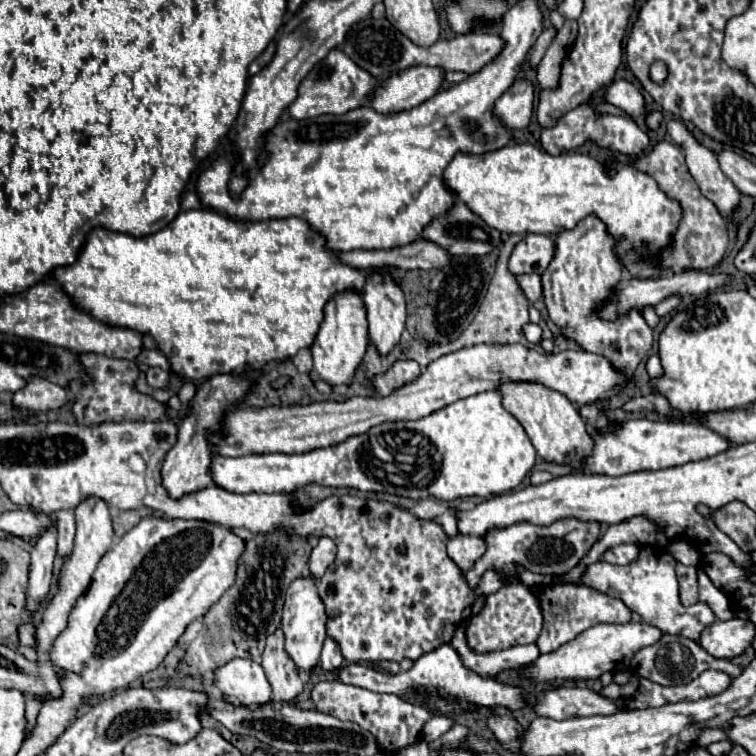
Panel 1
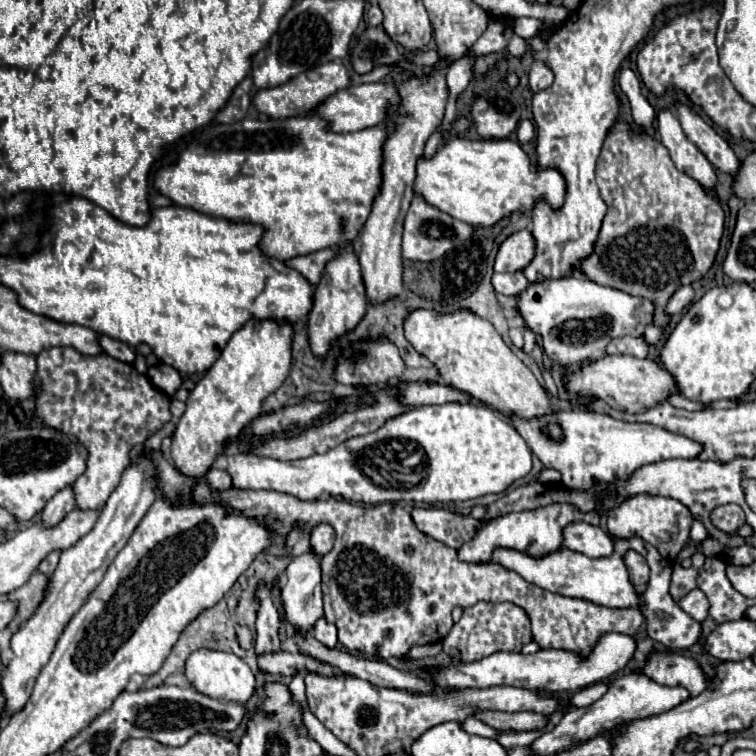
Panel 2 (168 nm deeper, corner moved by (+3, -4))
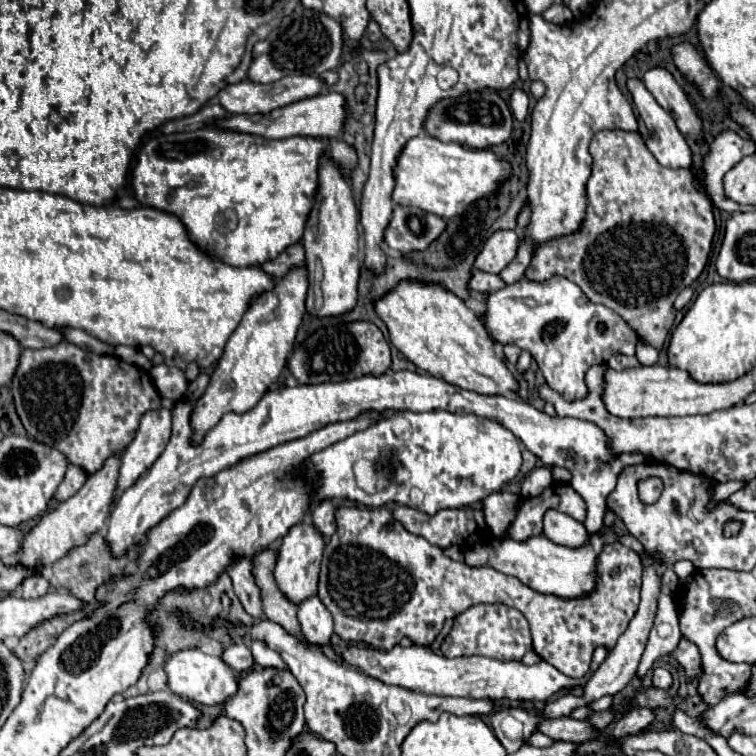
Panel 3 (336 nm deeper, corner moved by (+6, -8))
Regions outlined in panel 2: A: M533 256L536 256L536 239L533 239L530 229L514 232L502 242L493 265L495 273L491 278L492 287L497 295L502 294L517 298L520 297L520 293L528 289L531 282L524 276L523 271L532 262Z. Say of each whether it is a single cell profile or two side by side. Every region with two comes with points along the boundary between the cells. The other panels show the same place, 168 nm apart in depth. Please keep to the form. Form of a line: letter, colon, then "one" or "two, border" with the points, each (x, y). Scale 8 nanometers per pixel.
A: two, border (522, 271), (508, 272), (495, 273)

